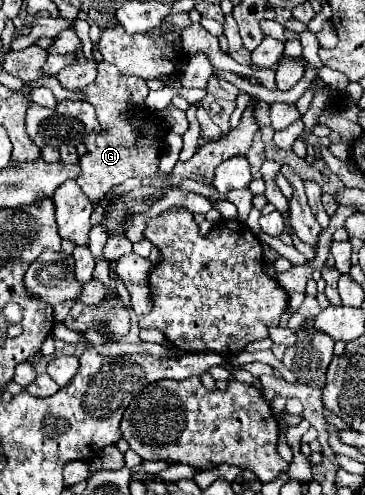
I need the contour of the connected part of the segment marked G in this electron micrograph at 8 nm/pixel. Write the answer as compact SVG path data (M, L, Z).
M102 61L98 65L96 81L80 93L84 93L86 101L94 105L98 113L98 121L102 123L102 133L86 137L84 145L88 147L88 153L80 157L82 175L76 181L88 199L98 203L110 187L124 183L130 177L138 177L142 181L168 179L168 175L158 173L158 163L160 163L158 135L160 133L156 131L152 121L144 121L142 117L138 117L138 113L144 111L144 99L148 95L148 85L144 79L120 75L120 71L112 67L112 63Z

